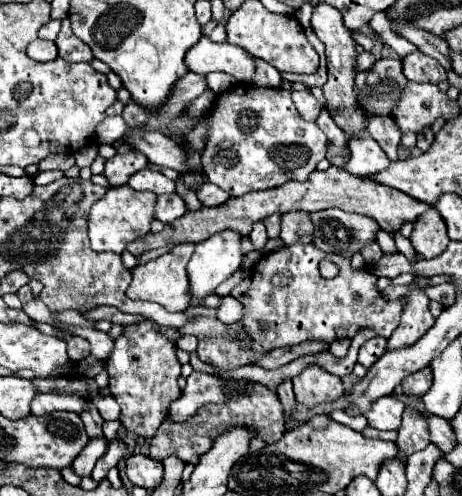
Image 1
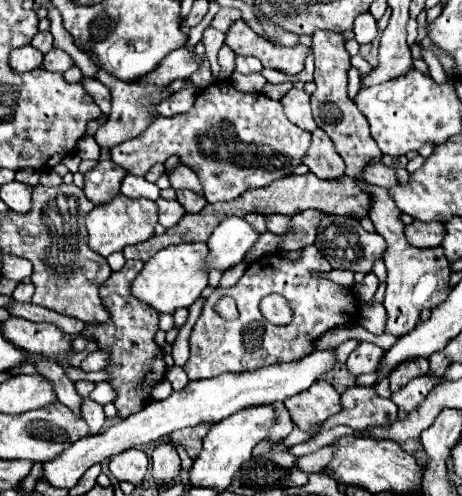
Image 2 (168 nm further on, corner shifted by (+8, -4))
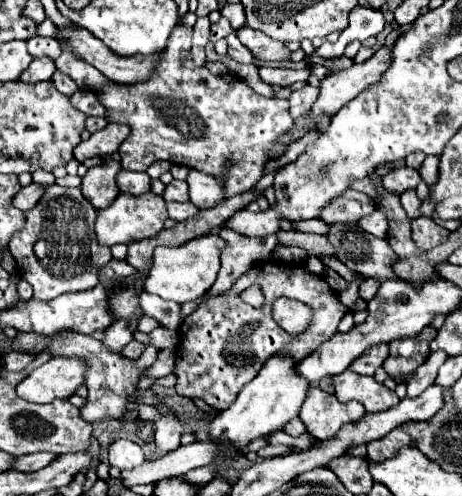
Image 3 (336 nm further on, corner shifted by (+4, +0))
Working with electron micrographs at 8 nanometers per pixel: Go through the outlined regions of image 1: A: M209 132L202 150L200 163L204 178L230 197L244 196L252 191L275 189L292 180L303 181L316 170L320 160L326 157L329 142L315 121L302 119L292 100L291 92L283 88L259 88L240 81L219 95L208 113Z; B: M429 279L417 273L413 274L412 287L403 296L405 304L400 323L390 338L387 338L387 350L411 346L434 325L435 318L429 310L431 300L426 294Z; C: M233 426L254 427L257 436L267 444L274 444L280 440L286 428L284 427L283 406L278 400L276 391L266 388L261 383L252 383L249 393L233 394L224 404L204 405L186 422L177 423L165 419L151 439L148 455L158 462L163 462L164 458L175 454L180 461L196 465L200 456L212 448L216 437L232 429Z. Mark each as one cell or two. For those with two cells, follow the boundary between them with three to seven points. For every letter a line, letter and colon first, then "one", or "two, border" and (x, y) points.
A: one
B: one
C: one

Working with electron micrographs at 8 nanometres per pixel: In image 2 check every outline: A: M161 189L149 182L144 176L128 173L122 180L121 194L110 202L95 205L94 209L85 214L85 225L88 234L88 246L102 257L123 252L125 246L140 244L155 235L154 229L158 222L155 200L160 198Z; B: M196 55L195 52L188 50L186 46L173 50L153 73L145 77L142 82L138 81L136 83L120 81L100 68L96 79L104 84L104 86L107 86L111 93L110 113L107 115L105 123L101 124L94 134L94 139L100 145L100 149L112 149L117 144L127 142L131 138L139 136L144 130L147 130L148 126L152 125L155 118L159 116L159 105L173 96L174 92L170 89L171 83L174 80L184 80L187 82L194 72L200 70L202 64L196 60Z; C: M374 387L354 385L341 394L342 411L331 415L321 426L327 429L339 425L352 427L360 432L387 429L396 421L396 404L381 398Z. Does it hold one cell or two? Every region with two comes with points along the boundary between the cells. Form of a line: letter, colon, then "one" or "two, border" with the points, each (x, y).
A: two, border (121, 193), (135, 198), (148, 197), (154, 201)
B: two, border (142, 82), (156, 82), (159, 85), (167, 84), (169, 86)
C: one

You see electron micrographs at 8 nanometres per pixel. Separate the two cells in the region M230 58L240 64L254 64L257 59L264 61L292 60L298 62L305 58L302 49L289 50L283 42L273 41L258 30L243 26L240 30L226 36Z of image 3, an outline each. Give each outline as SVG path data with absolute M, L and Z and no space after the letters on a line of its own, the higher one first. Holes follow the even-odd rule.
M246 25L235 33L239 42L257 59L264 61L292 60L298 62L305 58L302 49L295 52L289 50L283 42L273 41L266 34L259 33L258 30L248 29Z
M234 31L226 36L226 40L228 41L227 56L244 65L256 62L257 58L253 57L252 53L239 42L238 36L236 36Z

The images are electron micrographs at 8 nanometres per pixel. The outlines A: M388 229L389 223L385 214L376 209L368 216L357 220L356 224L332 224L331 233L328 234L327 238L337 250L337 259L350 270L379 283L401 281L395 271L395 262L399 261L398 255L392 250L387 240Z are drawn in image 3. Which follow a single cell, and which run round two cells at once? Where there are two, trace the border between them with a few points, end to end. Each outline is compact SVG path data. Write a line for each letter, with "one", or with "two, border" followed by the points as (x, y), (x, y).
A: two, border (355, 224), (367, 233), (386, 238)

